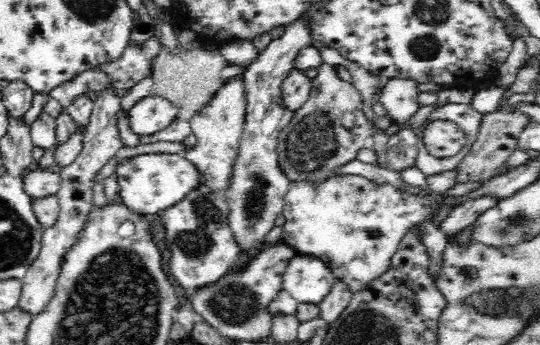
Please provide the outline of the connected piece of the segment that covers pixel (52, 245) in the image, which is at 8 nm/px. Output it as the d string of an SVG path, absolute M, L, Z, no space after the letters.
M94 68L73 78L68 84L57 86L49 94L63 107L67 107L78 96L85 94L88 90L102 91L94 103L90 126L88 126L88 132L85 132L83 140L82 152L74 162L63 166L59 171L62 184L56 194L60 205L58 218L52 226L48 226L43 232L41 251L38 258L32 261L28 272L21 278L23 287L17 307L33 316L42 312L54 296L58 268L62 264L63 255L66 254L66 250L70 250L71 243L74 242L75 238L78 238L78 232L82 230L83 223L86 222L86 216L90 214L90 210L93 207L93 186L96 175L123 147L117 128L117 114L120 110L121 99L111 89L115 89L115 85L111 82L111 78L105 72L105 69Z

